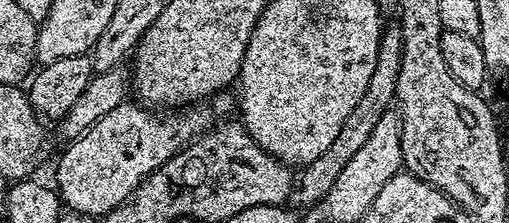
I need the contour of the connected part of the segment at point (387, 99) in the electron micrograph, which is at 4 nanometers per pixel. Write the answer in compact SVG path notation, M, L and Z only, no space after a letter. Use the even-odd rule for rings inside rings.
M388 25L379 40L377 52L377 64L373 68L373 75L366 87L365 94L361 101L357 102L357 106L353 108L353 112L345 118L345 123L341 126L340 133L333 140L333 144L329 146L321 158L317 158L311 164L302 165L300 174L297 176L297 187L293 192L294 203L303 204L302 206L314 206L320 204L325 198L325 194L329 194L329 190L333 190L333 182L337 182L337 177L341 175L341 170L345 170L345 165L349 159L361 150L362 144L373 134L373 129L377 126L378 119L387 112L394 103L397 75L400 74L401 66L401 50L403 49L403 39L401 32L396 25Z

